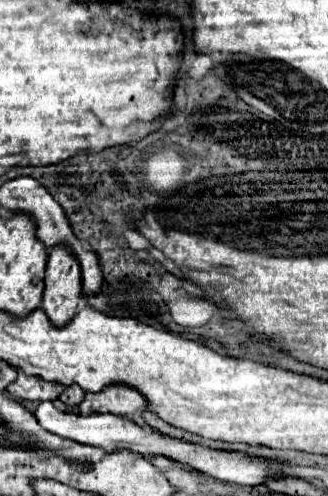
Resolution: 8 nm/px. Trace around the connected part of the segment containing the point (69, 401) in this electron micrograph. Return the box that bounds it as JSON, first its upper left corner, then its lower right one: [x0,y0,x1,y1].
[61,385,83,407]

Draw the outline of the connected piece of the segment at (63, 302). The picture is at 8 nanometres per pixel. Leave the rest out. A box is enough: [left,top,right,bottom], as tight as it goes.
[41,245,81,325]

